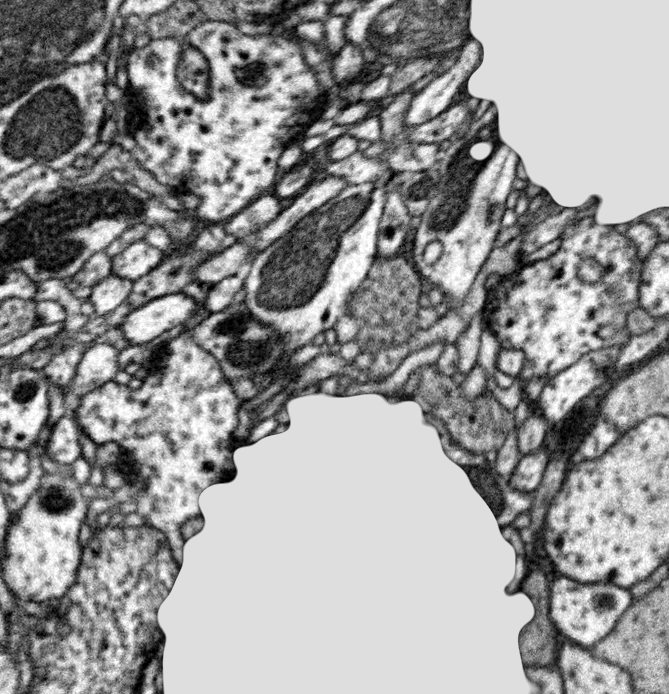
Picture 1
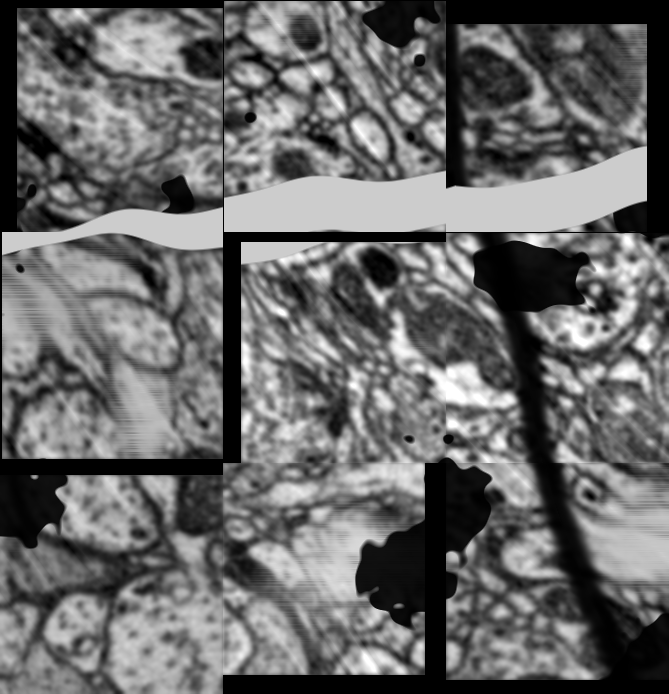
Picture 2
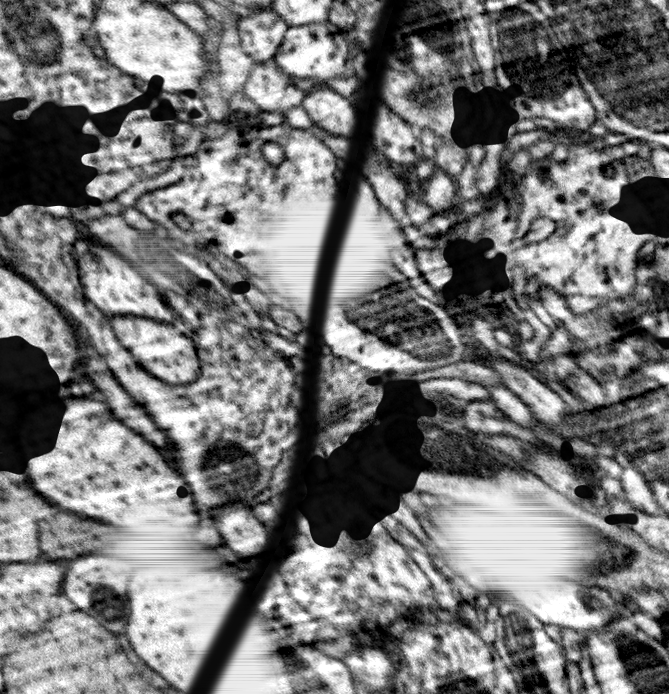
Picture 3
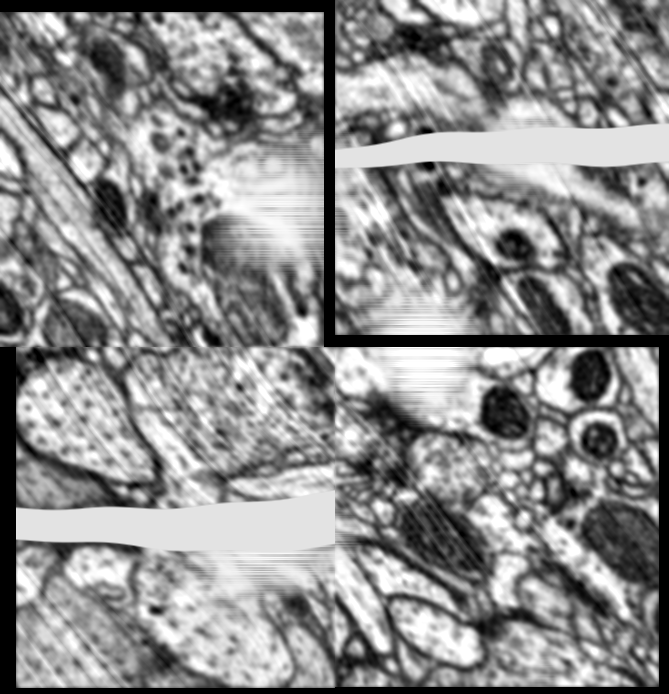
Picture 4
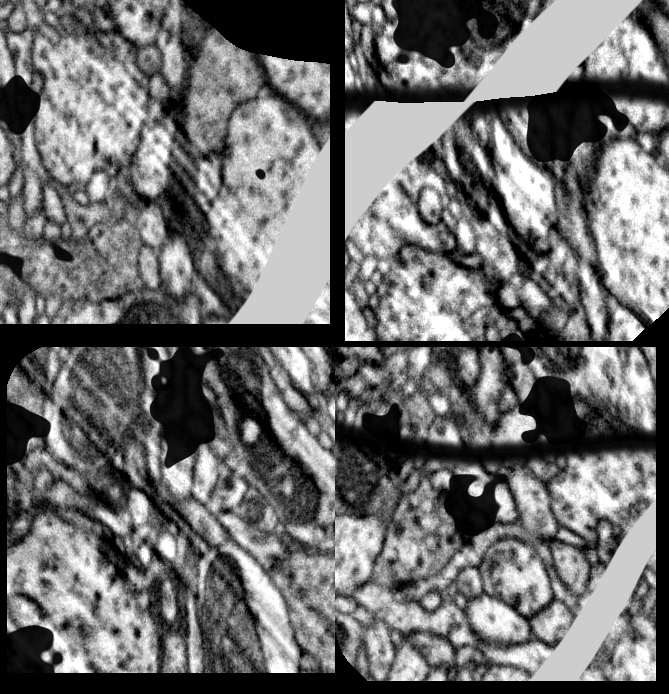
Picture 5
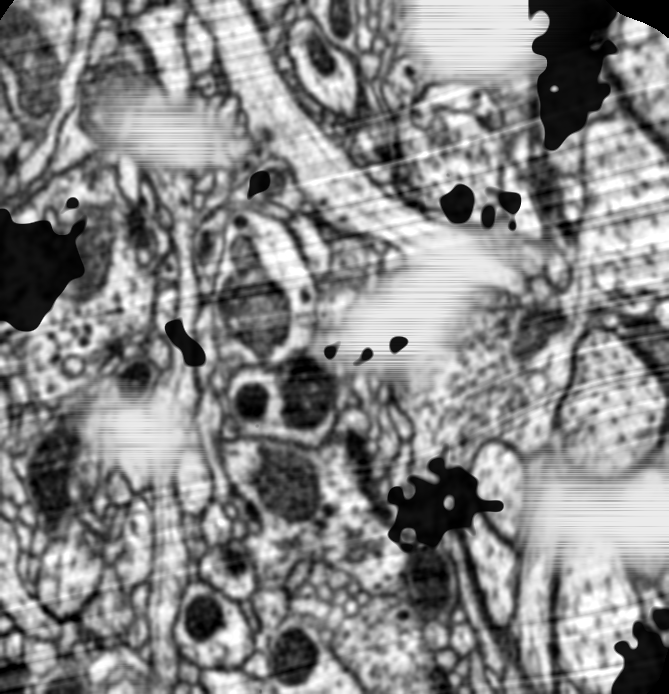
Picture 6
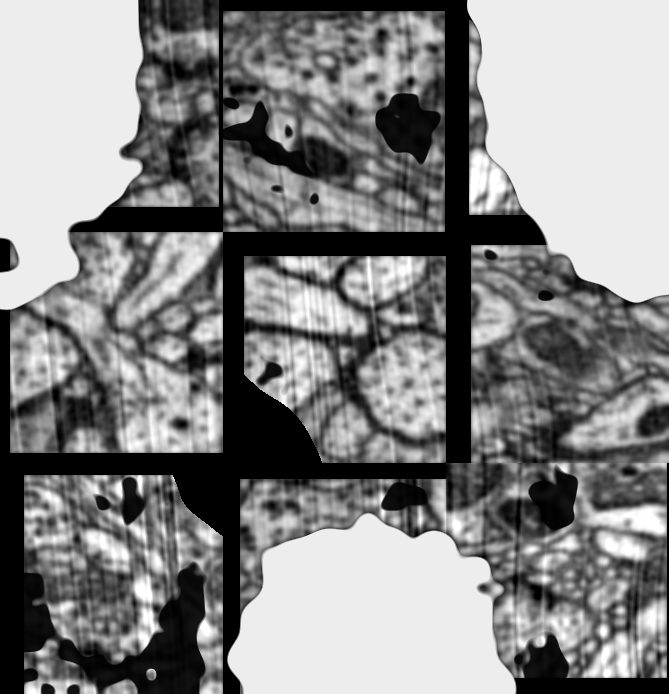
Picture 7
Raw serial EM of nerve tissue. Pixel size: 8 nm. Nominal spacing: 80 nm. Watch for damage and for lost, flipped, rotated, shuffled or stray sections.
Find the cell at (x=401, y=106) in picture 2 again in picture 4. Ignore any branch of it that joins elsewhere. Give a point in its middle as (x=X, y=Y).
(x=59, y=129)

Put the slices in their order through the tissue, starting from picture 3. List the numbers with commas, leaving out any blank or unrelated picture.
3, 5, 1, 2, 6, 4, 7

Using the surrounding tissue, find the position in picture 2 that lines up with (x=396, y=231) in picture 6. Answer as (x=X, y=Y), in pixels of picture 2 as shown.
(x=368, y=469)

